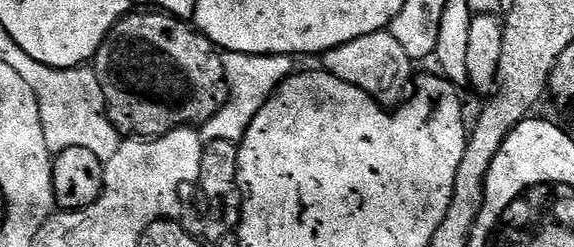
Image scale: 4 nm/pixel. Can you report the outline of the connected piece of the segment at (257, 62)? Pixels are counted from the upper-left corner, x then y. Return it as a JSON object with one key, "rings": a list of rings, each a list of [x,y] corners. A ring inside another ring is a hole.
{"rings":[[[225,52],[221,57],[225,71],[224,87],[227,95],[222,106],[207,123],[200,125],[199,131],[205,144],[232,140],[239,142],[247,134],[251,122],[259,114],[274,90],[282,84],[287,77],[294,75],[294,57],[291,56],[252,56],[238,52]]]}

